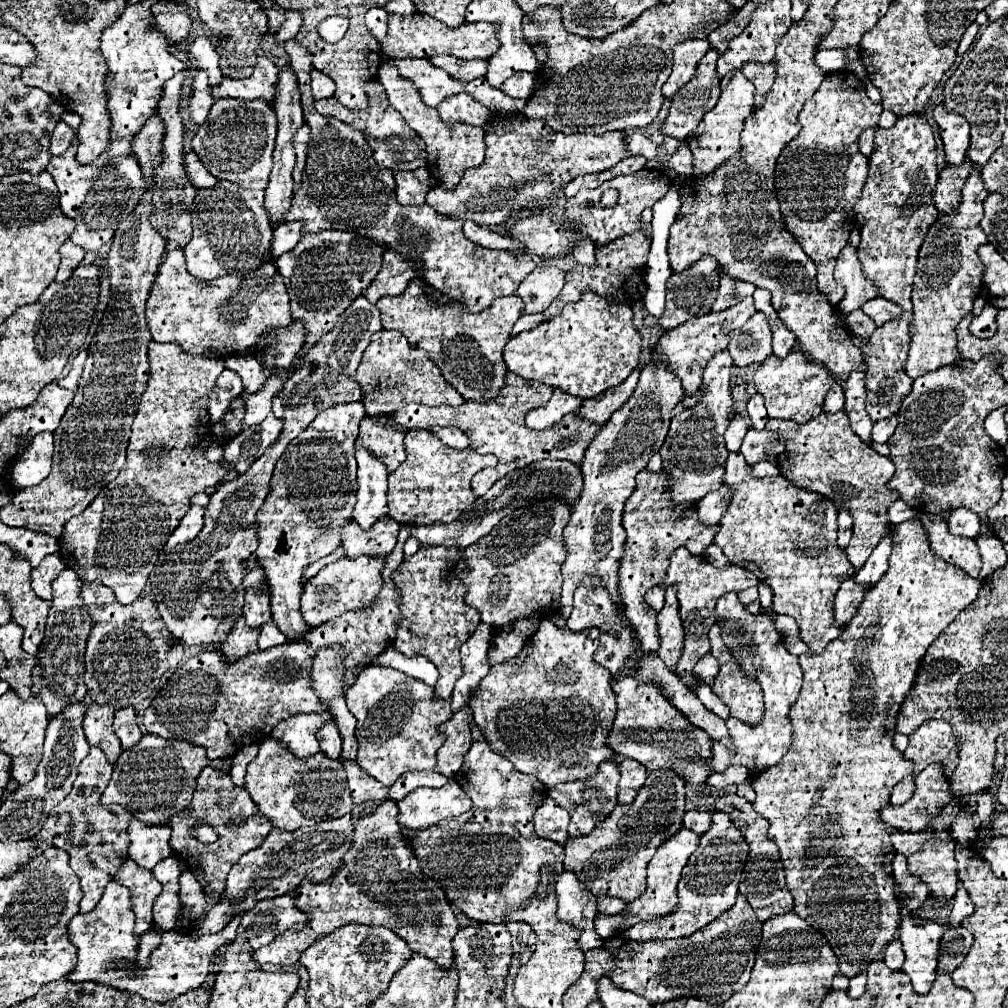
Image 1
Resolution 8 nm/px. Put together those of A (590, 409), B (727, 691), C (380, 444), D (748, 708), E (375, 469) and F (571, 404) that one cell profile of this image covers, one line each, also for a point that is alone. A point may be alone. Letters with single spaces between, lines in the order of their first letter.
A
B D
C
E
F

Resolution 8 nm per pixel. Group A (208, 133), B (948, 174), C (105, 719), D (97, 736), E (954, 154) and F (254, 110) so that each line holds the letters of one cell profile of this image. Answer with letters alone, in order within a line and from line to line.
A F
B
C D
E

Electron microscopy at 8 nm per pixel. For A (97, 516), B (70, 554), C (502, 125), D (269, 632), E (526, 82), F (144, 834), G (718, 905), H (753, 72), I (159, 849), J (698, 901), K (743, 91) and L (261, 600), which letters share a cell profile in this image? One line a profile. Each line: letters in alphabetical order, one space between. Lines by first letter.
A B
C
D
E
F I
G J
H
K
L

